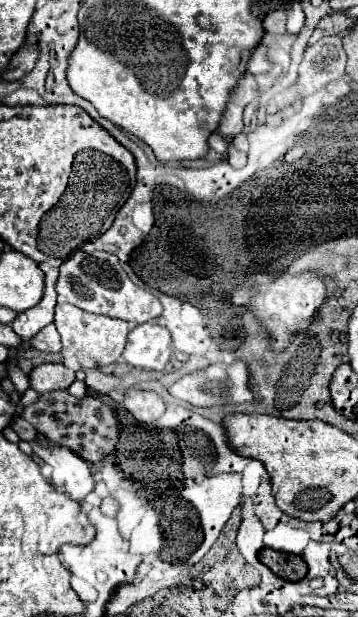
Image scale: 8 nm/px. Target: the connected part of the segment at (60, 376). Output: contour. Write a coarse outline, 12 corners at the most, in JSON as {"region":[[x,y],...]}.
{"region":[[40,364],[30,374],[38,392],[66,390],[76,372],[64,364]]}

